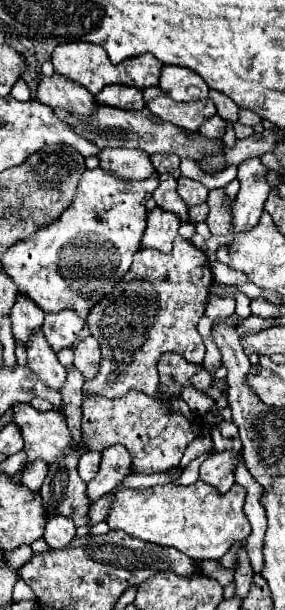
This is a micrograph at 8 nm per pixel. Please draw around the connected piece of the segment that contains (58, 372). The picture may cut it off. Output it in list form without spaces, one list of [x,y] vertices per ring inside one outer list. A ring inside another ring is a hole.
[[[42,329],[34,331],[32,337],[26,343],[26,353],[28,353],[28,367],[52,389],[62,387],[66,379],[66,367],[60,365],[56,359],[56,353],[50,349],[50,345],[44,339]]]

